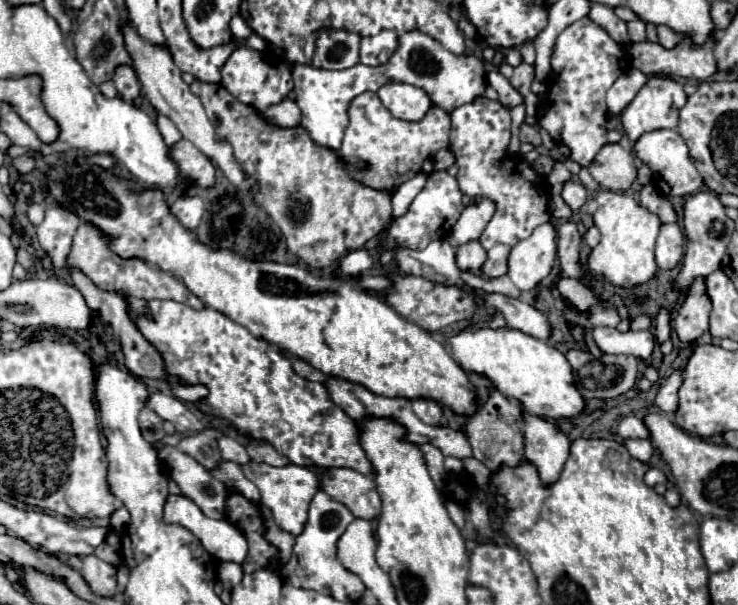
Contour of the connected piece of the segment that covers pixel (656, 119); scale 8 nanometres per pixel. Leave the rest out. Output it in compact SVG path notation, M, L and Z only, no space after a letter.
M651 76L647 84L637 92L637 96L631 100L631 104L621 112L621 124L625 128L625 134L631 142L637 142L645 132L661 130L661 128L677 128L677 118L667 118L671 110L681 110L685 106L687 94L683 92L683 86L669 78L669 76Z

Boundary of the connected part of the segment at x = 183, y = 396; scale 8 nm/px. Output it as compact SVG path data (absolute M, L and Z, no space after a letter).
M174 385L172 392L181 401L185 403L194 403L207 394L207 388L205 388L205 386Z

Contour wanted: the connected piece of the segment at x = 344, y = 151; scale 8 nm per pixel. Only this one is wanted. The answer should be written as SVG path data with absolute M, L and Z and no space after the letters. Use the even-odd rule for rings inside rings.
M365 92L353 98L353 102L349 104L349 126L343 136L343 146L337 150L337 154L349 162L363 160L369 164L367 170L355 170L349 172L349 176L375 190L393 192L403 182L421 172L423 160L433 158L441 148L449 146L449 128L451 118L439 106L431 106L427 116L419 122L405 122L393 118L375 92Z

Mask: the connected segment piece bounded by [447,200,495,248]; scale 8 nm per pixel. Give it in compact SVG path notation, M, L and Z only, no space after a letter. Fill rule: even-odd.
M483 200L483 202L467 206L461 212L461 218L455 222L455 226L447 238L449 244L453 248L457 248L461 244L477 240L483 234L487 222L491 220L493 212L495 212L495 204L491 200Z

